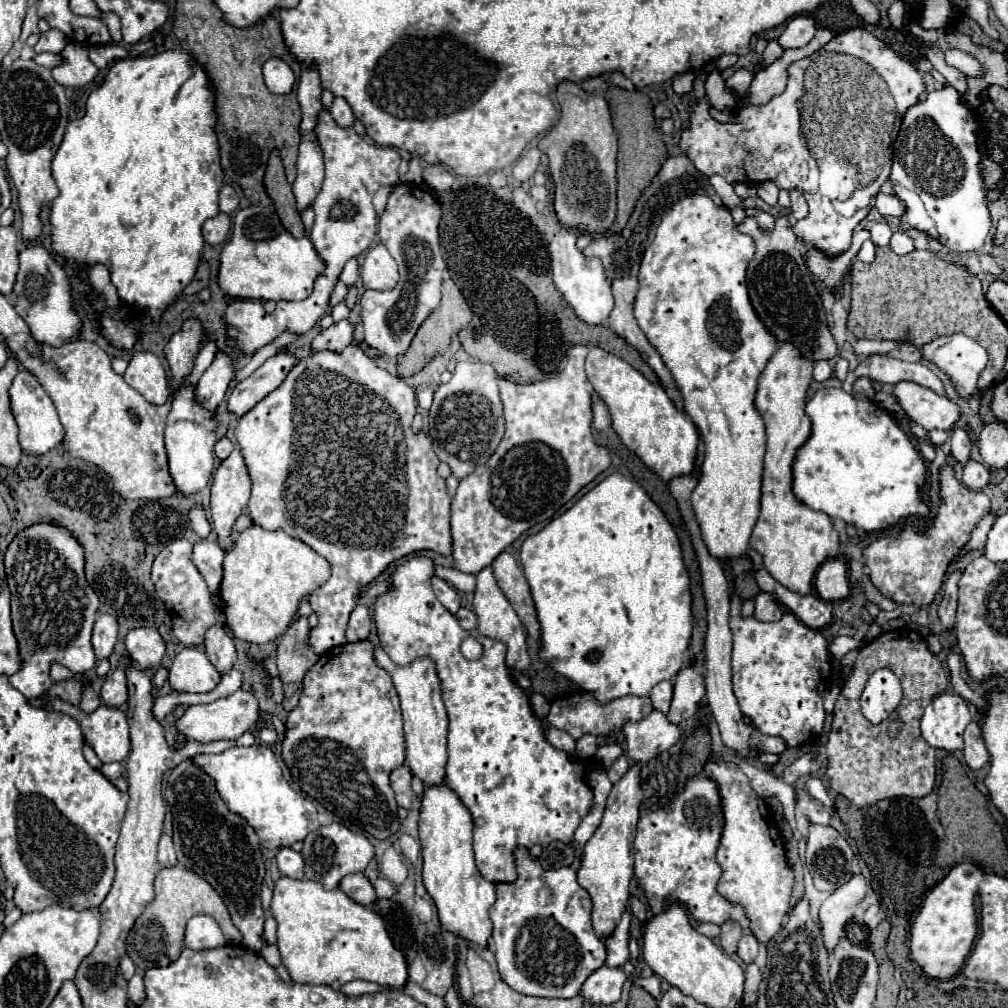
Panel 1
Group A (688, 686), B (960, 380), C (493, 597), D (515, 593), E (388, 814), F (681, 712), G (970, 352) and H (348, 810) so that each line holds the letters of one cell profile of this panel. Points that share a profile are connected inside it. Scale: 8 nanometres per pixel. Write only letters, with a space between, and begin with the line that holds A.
A F
B G
C
D
E H

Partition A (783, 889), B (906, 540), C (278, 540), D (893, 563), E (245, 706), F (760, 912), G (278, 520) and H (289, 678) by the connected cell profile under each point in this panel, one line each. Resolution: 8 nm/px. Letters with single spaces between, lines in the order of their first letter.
A F
B D
C
E
G
H

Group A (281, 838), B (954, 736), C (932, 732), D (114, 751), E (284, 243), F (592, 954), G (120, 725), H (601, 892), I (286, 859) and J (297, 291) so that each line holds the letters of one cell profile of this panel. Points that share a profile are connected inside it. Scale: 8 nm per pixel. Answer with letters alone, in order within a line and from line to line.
A
B C
D G
E J
F
H
I

